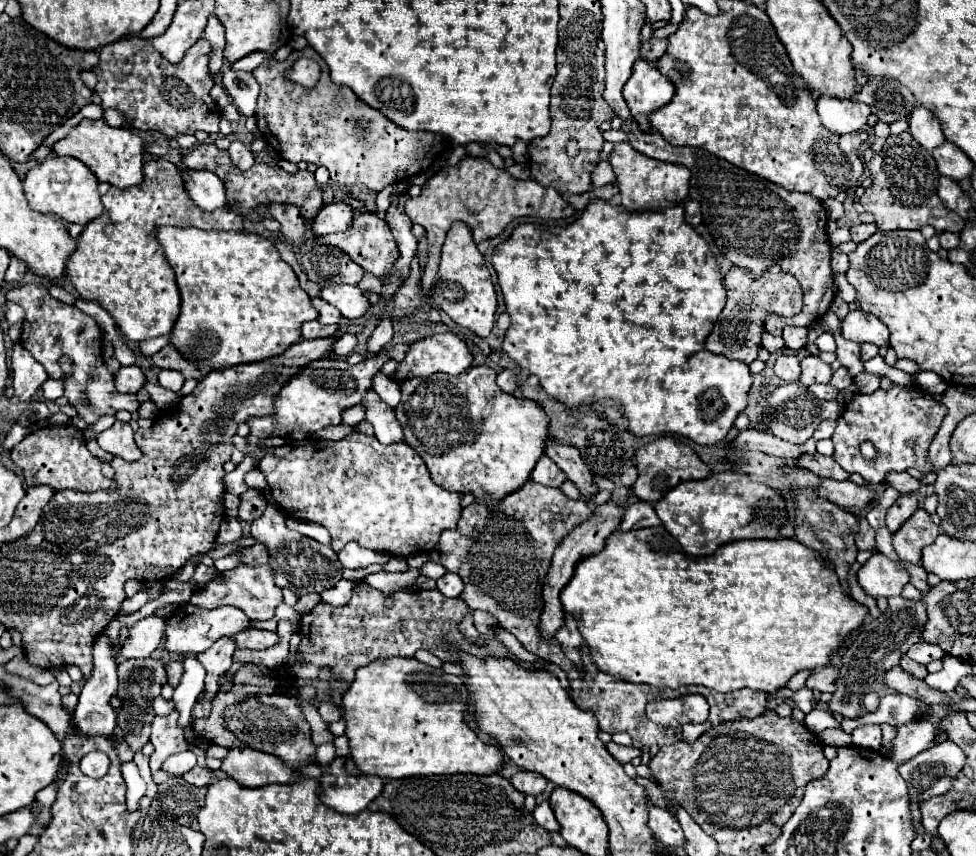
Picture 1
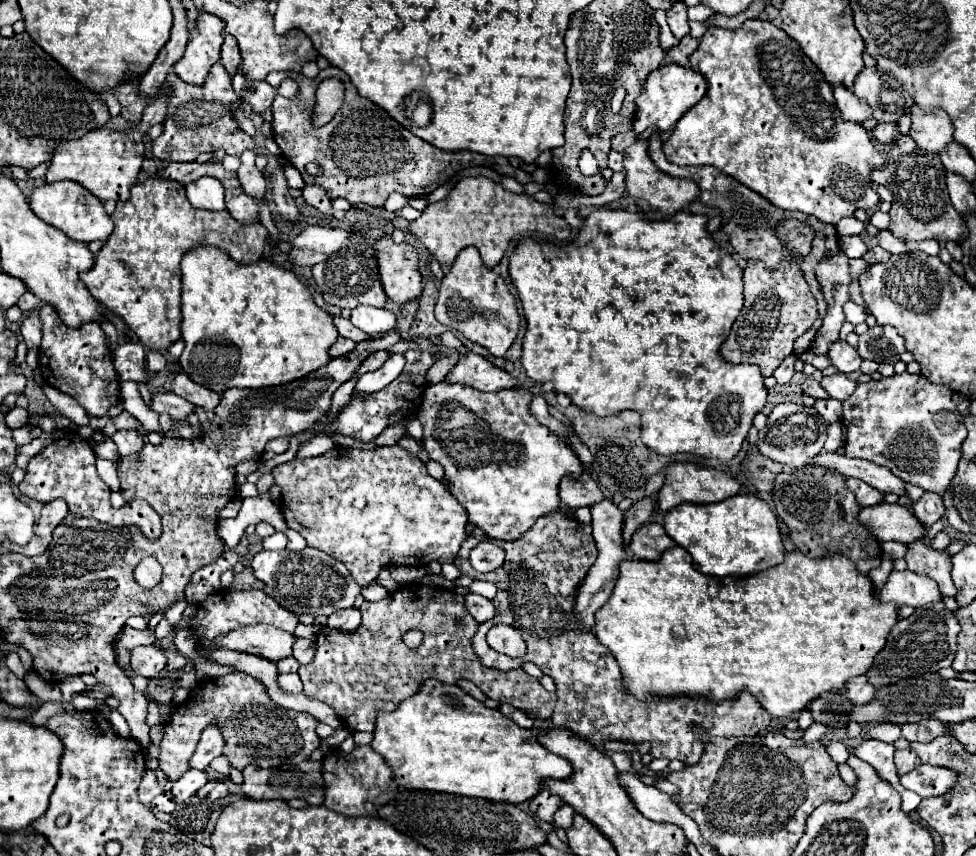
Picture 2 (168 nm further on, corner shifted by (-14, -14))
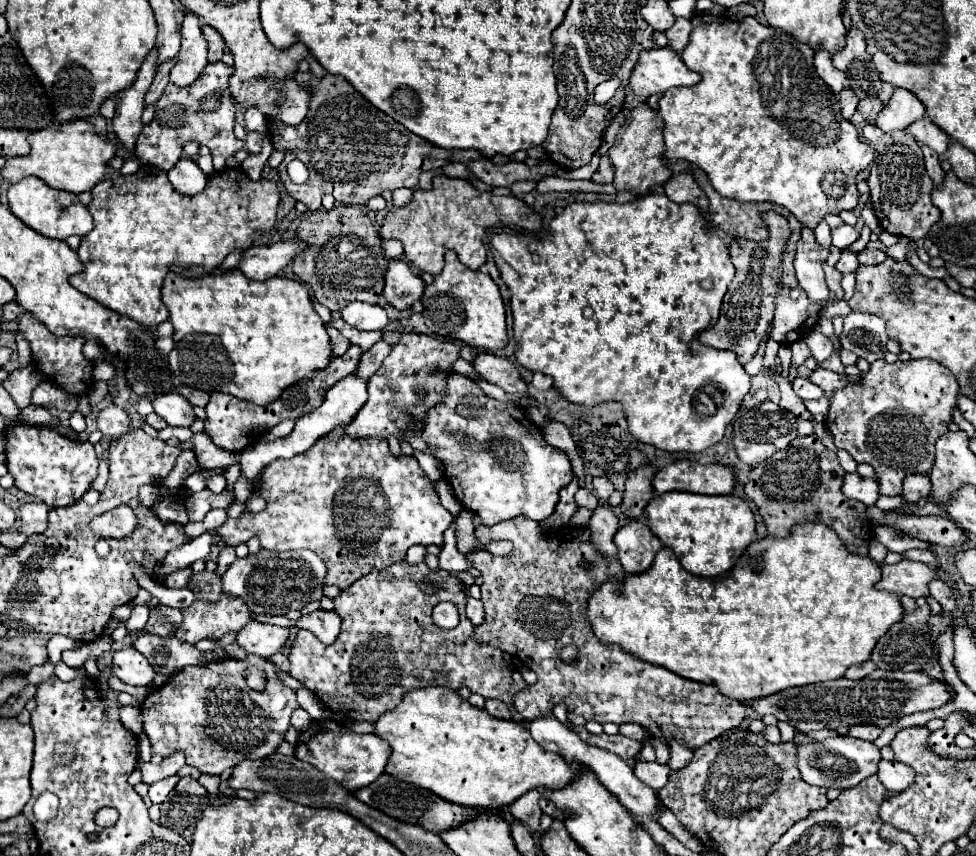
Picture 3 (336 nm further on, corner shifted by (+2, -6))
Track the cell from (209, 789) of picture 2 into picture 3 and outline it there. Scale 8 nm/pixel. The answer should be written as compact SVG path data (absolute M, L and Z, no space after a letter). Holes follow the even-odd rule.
M182 778L176 786L176 792L180 794L188 794L188 796L206 796L206 788L198 782L198 780L192 780L192 778Z

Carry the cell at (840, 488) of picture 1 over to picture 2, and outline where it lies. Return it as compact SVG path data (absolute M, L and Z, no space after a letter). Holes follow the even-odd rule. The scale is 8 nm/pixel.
M880 502L858 510L858 522L864 524L878 540L896 540L910 544L924 536L926 528L902 504Z

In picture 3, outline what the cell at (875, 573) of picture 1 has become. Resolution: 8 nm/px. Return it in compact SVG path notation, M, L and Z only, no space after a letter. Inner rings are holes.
M900 560L892 566L882 566L882 580L876 584L878 590L894 592L900 596L928 596L928 584L932 580L938 580L940 574L936 568L924 564L924 562L910 562Z

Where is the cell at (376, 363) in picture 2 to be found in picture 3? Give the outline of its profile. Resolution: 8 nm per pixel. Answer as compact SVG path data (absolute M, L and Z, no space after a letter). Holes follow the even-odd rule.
M386 340L376 342L368 352L362 354L362 360L360 360L360 366L358 366L356 374L366 382L380 368L382 360L390 354L390 350L392 350L392 346Z

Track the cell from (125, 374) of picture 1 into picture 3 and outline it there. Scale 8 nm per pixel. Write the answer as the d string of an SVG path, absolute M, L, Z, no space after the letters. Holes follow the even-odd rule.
M170 392L170 396L156 396L156 400L152 400L152 406L154 412L168 422L168 426L190 428L196 420L192 404L188 404L188 400L176 392Z

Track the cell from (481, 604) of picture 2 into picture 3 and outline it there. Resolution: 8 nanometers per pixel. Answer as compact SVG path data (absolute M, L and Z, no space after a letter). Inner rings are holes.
M468 598L466 616L470 618L470 622L472 622L474 626L480 626L480 624L484 622L484 608L482 608L482 602L480 602L480 600L474 600L474 598Z

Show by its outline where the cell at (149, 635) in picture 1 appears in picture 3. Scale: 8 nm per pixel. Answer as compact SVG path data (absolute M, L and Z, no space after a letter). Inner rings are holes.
M132 646L114 652L112 664L114 664L112 676L116 676L118 680L122 680L124 684L130 684L130 686L150 686L156 676L156 672L150 666L150 662L146 660L146 656L142 656Z

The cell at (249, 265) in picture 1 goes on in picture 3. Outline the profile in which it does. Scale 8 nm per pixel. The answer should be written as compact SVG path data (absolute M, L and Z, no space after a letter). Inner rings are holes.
M238 270L208 274L196 280L168 274L162 288L162 300L170 310L170 320L174 324L176 346L168 354L170 370L182 384L208 394L224 392L254 404L270 404L280 398L284 388L290 388L302 380L312 380L312 374L326 368L332 360L330 336L326 334L324 322L316 314L306 286L296 280L276 276L266 282L254 282ZM200 336L212 336L212 346L200 348L204 346L202 342L190 342Z

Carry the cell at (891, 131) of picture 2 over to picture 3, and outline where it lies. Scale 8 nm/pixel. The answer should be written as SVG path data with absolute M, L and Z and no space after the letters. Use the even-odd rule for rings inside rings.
M868 96L868 98L862 98L858 102L858 112L868 118L868 120L874 120L876 118L876 112L880 112L880 106L882 102L878 100L878 96Z

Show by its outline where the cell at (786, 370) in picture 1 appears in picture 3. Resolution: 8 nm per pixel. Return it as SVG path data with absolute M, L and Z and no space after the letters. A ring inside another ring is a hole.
M796 378L796 380L792 382L792 388L794 388L794 392L796 392L802 400L818 400L818 398L824 396L822 388L818 388L816 384L812 384L808 378Z

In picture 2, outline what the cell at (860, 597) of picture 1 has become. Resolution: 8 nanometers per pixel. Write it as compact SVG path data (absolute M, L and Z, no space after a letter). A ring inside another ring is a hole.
M882 560L882 564L868 574L868 578L872 580L874 592L878 592L884 586L884 582L886 582L886 578L888 578L890 572L892 572L892 560Z

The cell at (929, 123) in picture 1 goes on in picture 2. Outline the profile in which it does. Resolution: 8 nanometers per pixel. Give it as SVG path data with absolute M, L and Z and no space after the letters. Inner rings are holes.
M914 104L910 114L912 114L910 136L918 144L920 150L940 154L954 140L952 138L952 134L954 134L952 122L942 112L928 114L928 112L922 112Z

